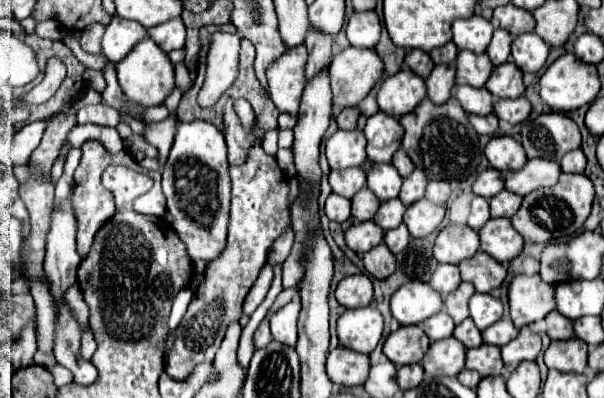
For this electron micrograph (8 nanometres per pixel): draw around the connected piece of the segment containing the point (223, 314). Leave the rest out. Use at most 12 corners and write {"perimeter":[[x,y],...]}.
{"perimeter":[[255,139],[231,167],[227,245],[175,329],[165,371],[213,361],[289,229],[289,183]]}

